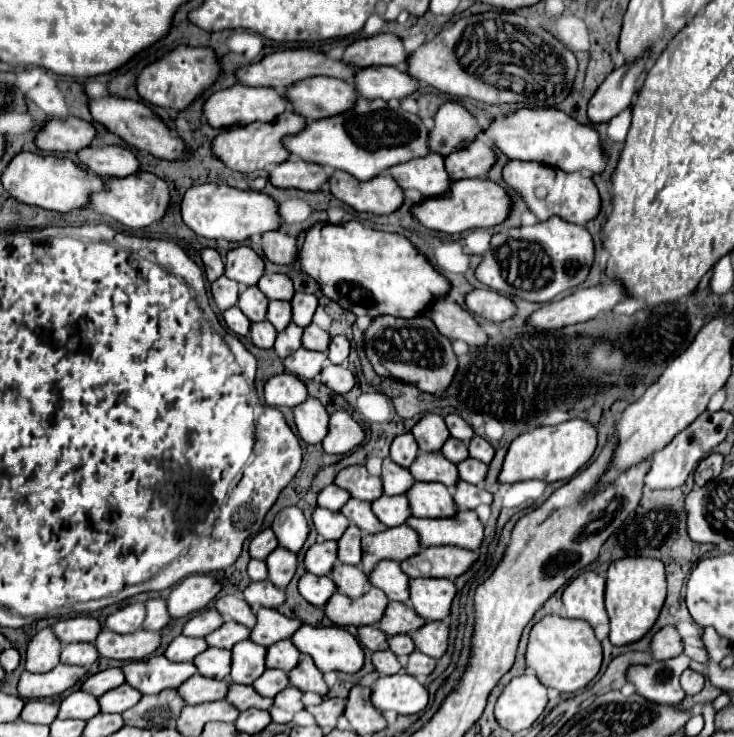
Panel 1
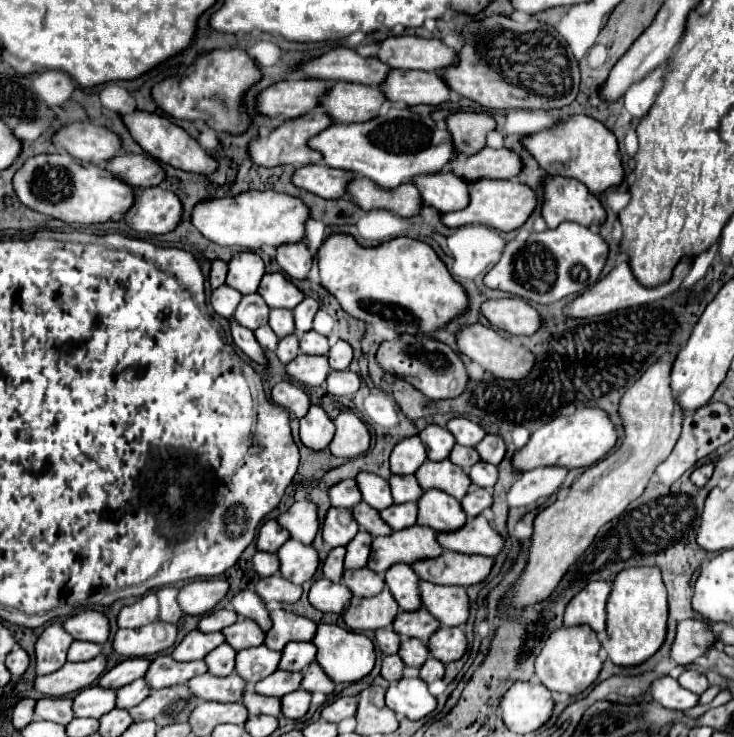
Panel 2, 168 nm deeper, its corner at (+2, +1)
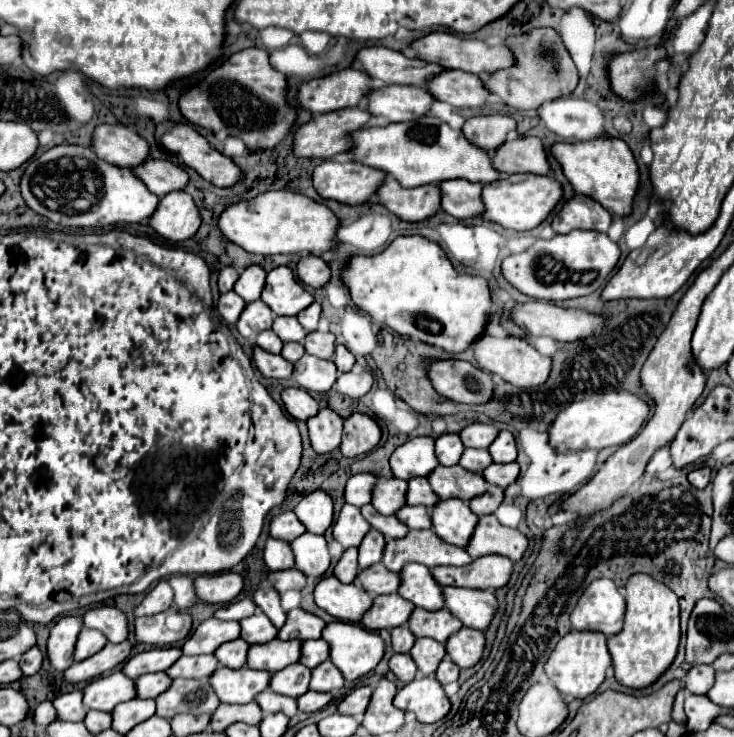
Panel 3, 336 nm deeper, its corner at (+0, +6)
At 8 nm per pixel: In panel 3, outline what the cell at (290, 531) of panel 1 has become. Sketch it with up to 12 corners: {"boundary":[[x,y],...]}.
{"boundary":[[314,490],[294,514],[306,532],[324,534],[334,518],[332,498]]}

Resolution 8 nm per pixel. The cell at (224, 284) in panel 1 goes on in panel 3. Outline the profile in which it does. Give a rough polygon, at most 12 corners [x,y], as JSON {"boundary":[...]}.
{"boundary":[[234,290],[218,298],[218,312],[236,324],[246,302]]}

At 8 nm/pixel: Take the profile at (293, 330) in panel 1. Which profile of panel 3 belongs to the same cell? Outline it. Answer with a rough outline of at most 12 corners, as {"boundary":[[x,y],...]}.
{"boundary":[[288,342],[282,356],[288,362],[296,362],[304,354],[304,346]]}

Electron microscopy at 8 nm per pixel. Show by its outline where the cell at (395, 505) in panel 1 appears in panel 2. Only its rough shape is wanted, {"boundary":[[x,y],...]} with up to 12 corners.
{"boundary":[[416,503],[392,505],[380,517],[394,529],[416,525]]}

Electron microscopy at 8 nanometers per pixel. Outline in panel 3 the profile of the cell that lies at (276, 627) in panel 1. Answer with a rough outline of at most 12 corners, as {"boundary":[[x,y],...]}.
{"boundary":[[294,608],[278,630],[280,640],[320,638],[326,624]]}

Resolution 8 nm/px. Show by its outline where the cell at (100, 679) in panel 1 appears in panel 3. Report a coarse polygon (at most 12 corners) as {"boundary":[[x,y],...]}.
{"boundary":[[152,648],[124,662],[136,680],[162,672],[182,656],[180,648]]}

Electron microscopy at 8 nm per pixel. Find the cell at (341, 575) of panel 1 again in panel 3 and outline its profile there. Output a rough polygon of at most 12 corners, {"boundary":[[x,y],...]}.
{"boundary":[[378,562],[358,572],[360,584],[370,596],[392,594],[400,576]]}

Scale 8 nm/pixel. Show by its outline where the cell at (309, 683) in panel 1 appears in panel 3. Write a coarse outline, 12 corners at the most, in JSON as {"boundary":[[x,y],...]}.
{"boundary":[[330,662],[312,670],[310,690],[334,692],[344,686],[344,676]]}

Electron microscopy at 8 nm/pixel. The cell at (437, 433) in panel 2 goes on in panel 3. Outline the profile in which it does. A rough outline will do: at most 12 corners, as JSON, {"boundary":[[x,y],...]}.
{"boundary":[[458,434],[436,438],[436,458],[454,466],[464,452]]}

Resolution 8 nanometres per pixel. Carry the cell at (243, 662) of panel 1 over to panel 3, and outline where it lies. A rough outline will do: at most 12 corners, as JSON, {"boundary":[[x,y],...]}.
{"boundary":[[300,642],[254,644],[248,666],[278,672],[300,658]]}

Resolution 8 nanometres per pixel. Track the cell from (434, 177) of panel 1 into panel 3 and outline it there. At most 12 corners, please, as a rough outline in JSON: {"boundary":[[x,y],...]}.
{"boundary":[[440,182],[440,206],[458,220],[484,212],[482,184]]}

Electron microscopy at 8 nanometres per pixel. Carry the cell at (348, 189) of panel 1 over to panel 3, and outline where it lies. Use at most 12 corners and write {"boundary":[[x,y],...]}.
{"boundary":[[386,178],[376,198],[406,222],[440,208],[436,184],[402,188]]}

